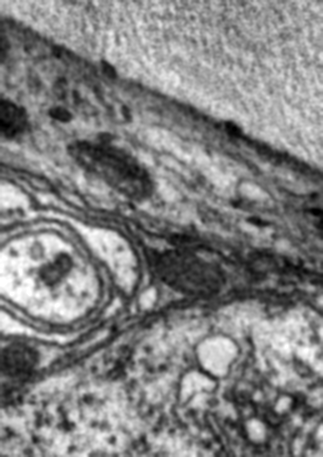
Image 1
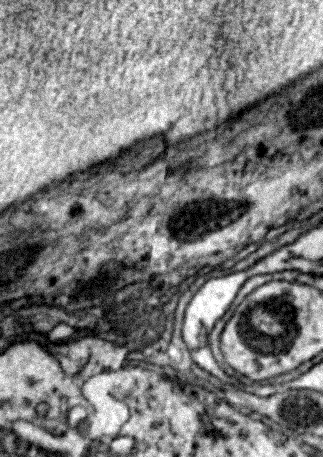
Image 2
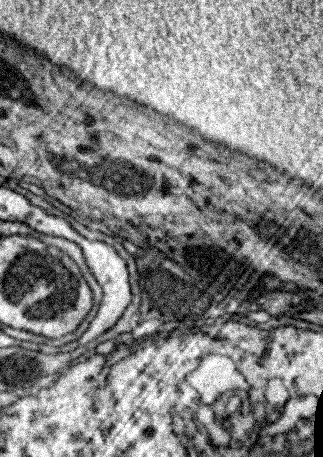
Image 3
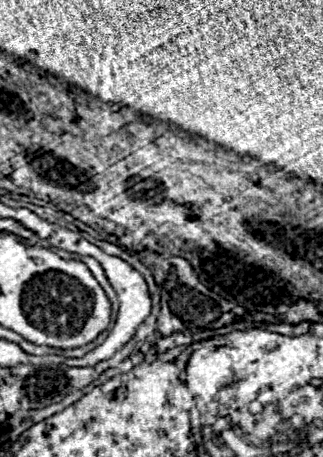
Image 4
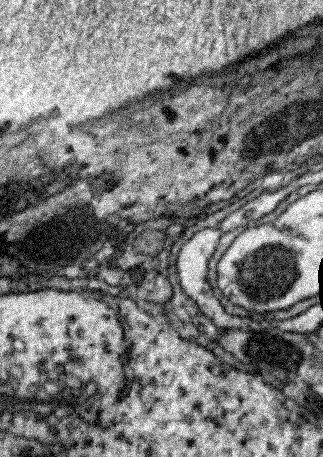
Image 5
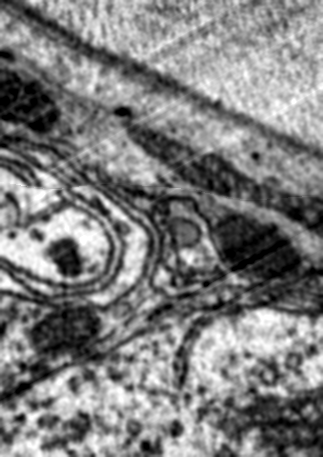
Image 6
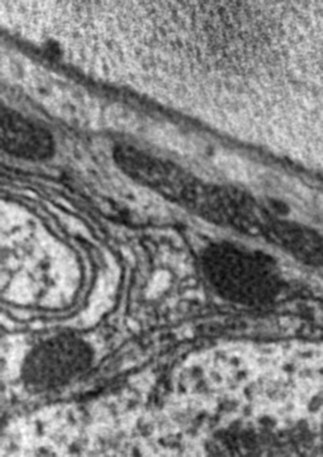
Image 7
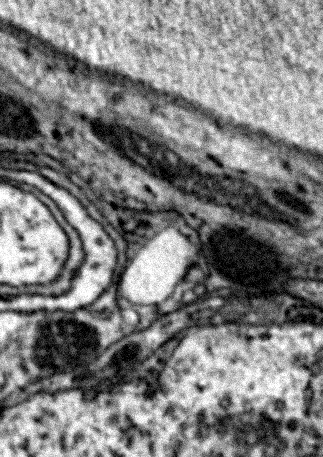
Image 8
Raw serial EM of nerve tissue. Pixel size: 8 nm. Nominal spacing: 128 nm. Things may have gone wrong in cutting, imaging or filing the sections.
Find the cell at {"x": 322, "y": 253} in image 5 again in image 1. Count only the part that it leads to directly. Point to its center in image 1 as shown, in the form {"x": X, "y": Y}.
{"x": 42, "y": 274}

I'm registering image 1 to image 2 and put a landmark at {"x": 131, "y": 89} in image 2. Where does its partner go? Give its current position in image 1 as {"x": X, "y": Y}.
{"x": 196, "y": 52}

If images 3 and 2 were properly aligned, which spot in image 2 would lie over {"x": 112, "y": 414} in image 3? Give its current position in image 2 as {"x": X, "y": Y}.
{"x": 199, "y": 452}

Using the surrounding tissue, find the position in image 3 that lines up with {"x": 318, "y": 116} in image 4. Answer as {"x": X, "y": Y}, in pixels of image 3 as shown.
{"x": 311, "y": 111}

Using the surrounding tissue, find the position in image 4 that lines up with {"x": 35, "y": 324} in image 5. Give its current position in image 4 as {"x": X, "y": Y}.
{"x": 278, "y": 369}

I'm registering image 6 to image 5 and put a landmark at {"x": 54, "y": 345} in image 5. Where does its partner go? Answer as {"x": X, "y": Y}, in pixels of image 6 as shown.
{"x": 260, "y": 358}

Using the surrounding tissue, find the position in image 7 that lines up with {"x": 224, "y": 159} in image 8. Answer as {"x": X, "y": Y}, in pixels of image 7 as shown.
{"x": 228, "y": 174}

